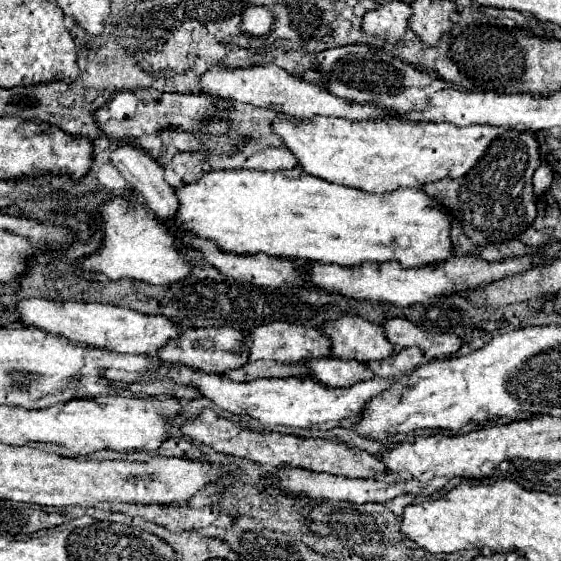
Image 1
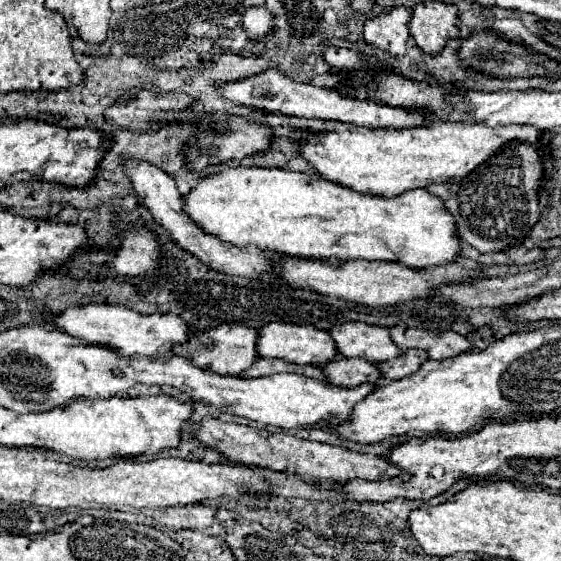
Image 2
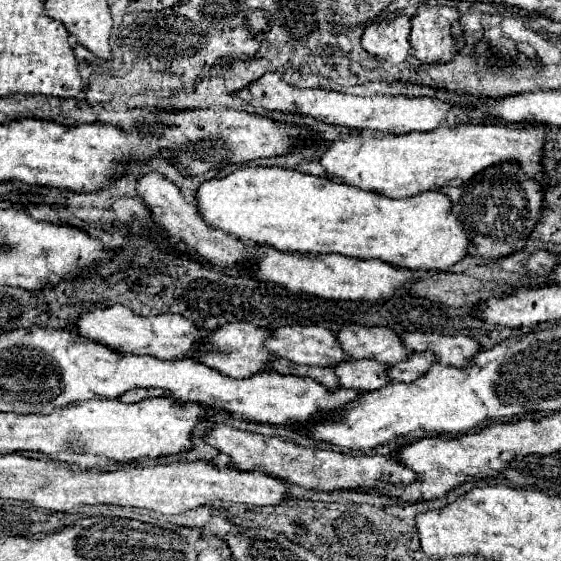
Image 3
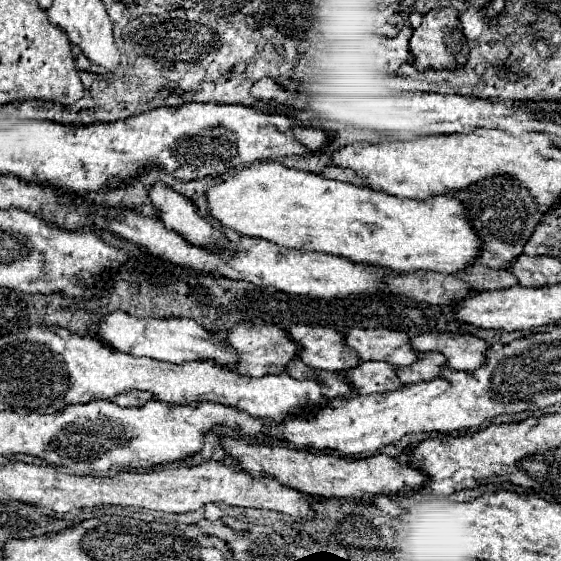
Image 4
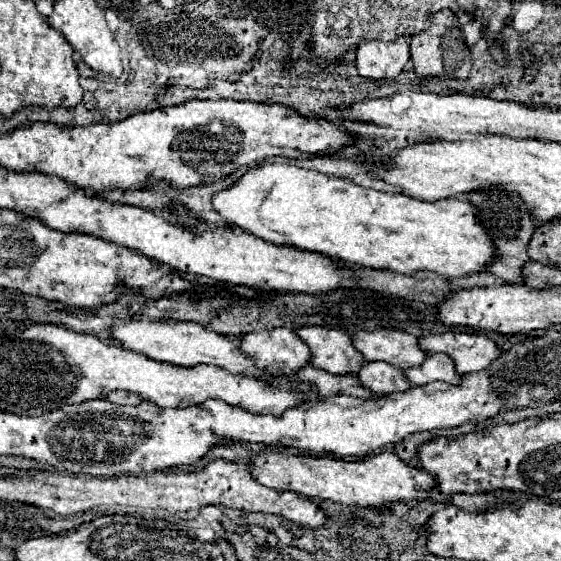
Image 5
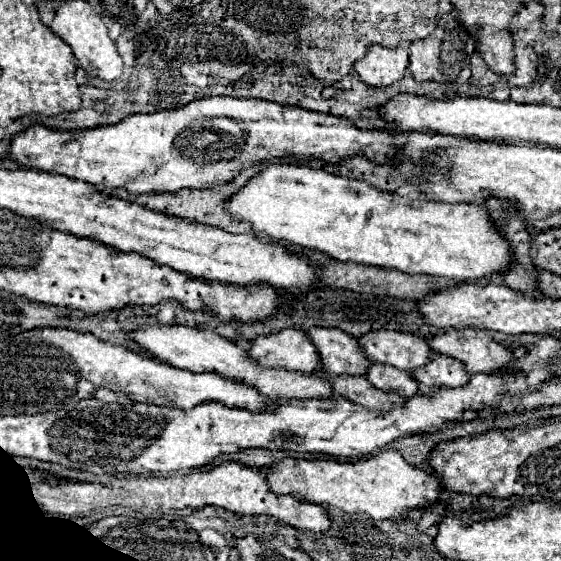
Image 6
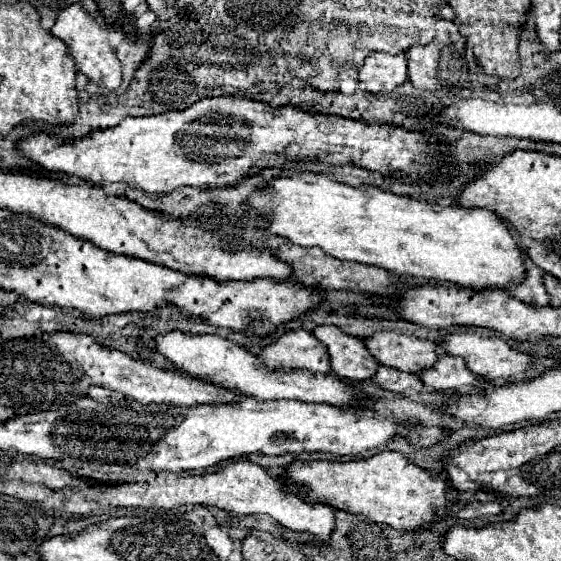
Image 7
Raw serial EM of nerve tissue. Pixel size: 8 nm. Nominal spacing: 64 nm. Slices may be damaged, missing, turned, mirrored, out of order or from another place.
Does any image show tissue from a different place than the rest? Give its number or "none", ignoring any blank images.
none

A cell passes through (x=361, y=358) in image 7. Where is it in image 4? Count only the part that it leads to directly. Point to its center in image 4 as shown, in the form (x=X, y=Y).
(x=326, y=350)

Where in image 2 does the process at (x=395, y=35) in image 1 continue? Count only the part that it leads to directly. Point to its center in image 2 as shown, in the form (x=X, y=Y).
(x=390, y=33)

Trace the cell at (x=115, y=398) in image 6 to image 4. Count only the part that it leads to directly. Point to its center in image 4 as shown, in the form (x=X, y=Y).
(x=134, y=399)

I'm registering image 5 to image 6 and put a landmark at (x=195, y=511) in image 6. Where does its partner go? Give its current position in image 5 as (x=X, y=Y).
(x=195, y=511)

